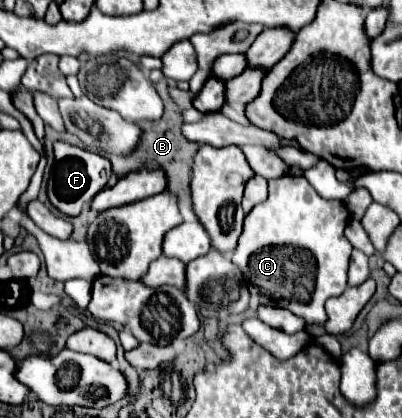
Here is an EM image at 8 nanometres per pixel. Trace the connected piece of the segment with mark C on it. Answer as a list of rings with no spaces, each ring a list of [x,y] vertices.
[[[284,174],[276,180],[268,180],[270,194],[266,202],[256,204],[244,218],[244,232],[234,250],[232,262],[242,270],[250,294],[264,306],[278,306],[304,318],[308,324],[322,326],[326,322],[324,302],[330,296],[338,296],[346,290],[348,260],[352,244],[344,236],[344,228],[350,214],[342,200],[322,198],[304,176]]]

